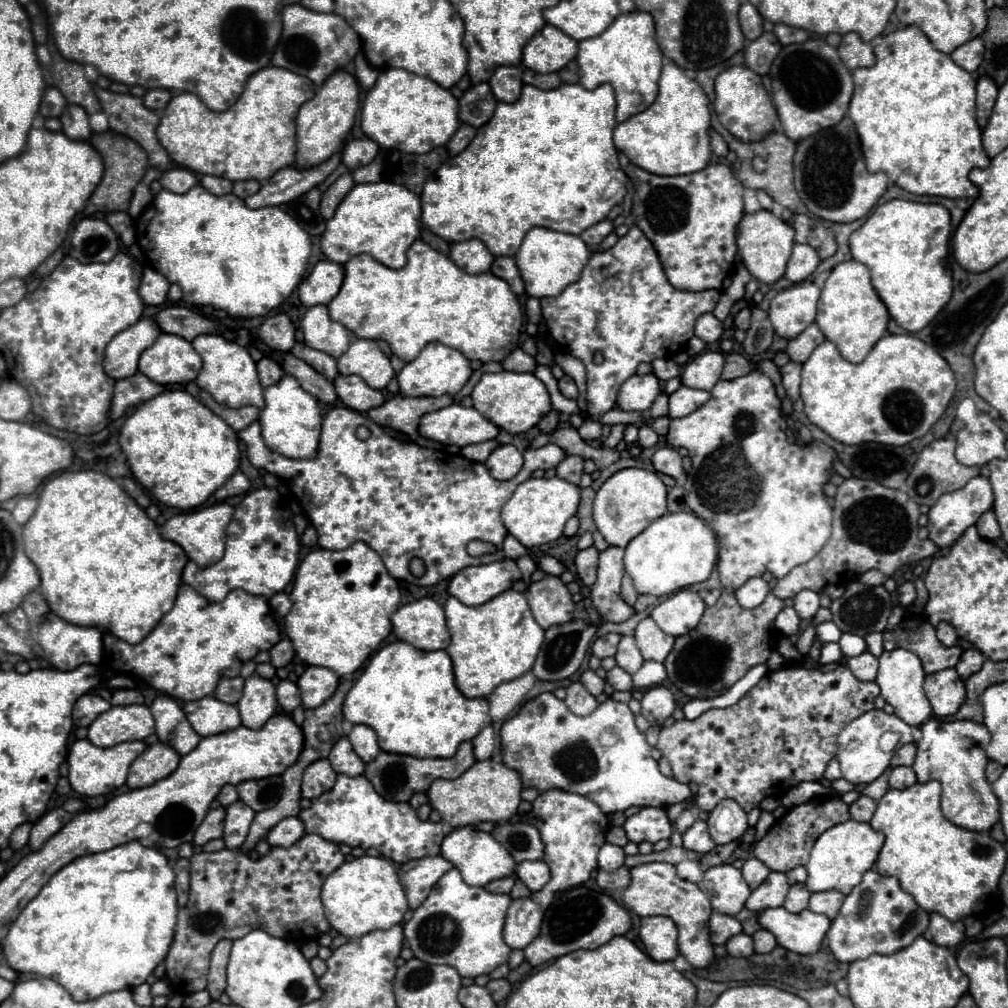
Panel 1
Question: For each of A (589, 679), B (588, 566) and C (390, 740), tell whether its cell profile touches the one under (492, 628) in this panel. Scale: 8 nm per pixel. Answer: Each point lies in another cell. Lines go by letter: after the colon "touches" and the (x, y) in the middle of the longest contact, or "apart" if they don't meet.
A: apart
B: apart
C: touches (456, 684)

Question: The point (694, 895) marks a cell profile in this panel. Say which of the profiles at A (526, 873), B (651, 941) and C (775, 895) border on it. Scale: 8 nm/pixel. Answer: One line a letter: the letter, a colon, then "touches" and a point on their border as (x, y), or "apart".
A: apart
B: touches (672, 921)
C: apart

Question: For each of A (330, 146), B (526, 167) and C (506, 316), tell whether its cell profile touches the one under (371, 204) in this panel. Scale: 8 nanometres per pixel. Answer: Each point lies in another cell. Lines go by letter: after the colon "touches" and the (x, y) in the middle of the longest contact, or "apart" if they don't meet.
A: apart
B: touches (420, 212)
C: touches (380, 261)

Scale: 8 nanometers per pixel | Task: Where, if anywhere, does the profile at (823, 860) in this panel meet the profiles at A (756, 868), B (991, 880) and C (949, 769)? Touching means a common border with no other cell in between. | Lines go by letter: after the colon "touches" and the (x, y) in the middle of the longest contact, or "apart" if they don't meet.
A: apart
B: touches (882, 844)
C: apart

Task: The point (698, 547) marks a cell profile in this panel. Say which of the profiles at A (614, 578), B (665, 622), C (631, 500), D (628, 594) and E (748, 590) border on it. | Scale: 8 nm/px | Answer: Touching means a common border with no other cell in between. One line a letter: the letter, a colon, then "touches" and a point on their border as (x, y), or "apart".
A: touches (622, 561)
B: touches (675, 591)
C: touches (644, 529)
D: touches (632, 582)
E: apart

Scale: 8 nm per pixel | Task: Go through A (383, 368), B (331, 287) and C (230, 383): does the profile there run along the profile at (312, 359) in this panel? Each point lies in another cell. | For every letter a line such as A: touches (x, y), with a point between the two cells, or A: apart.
A: touches (336, 366)
B: apart
C: apart

